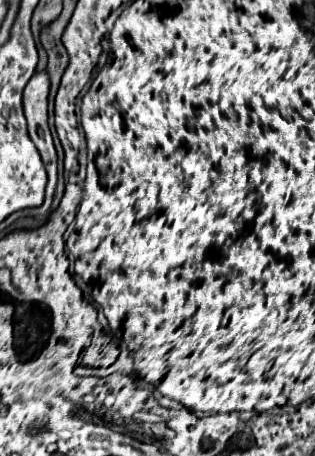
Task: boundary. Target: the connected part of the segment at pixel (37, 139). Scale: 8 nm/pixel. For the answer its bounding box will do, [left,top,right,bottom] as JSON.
[23,73,56,169]

